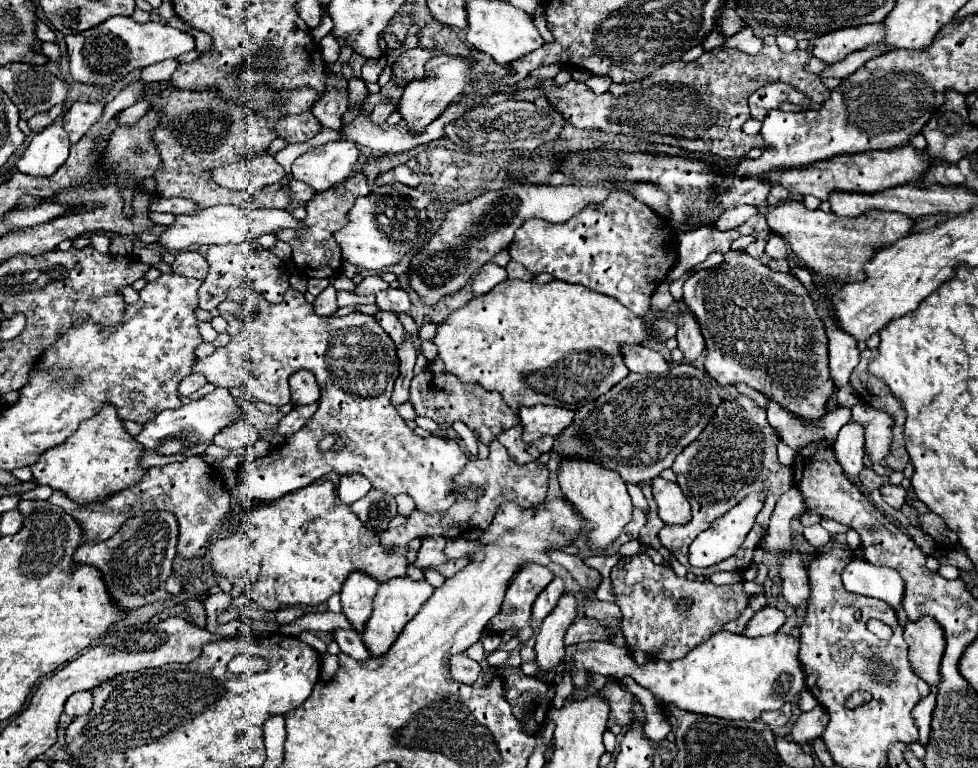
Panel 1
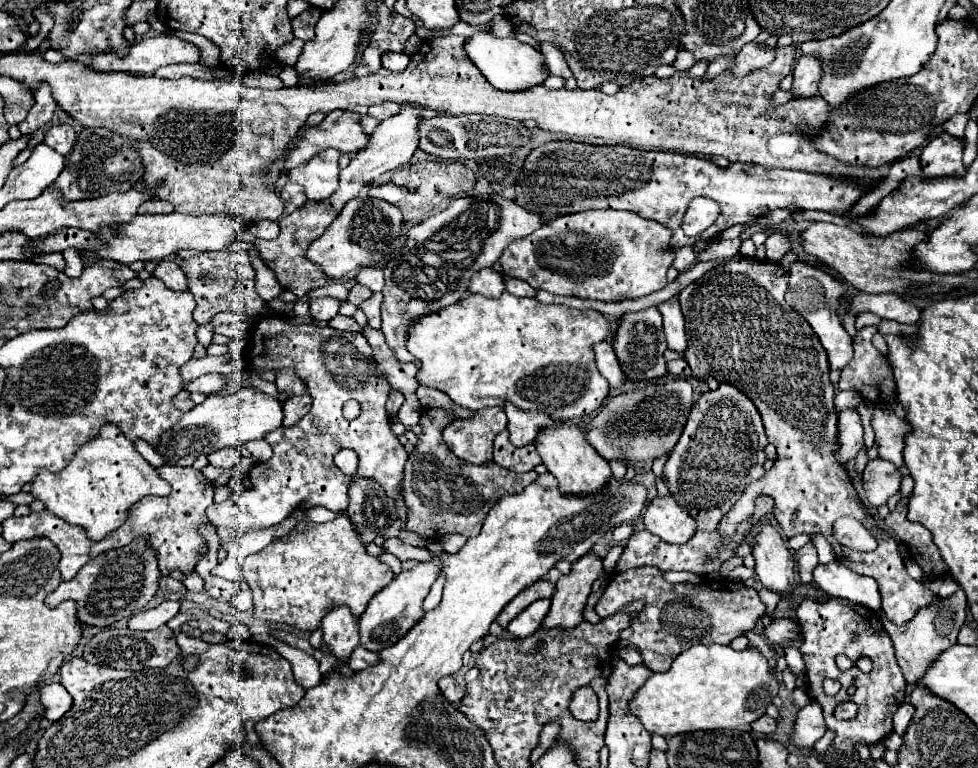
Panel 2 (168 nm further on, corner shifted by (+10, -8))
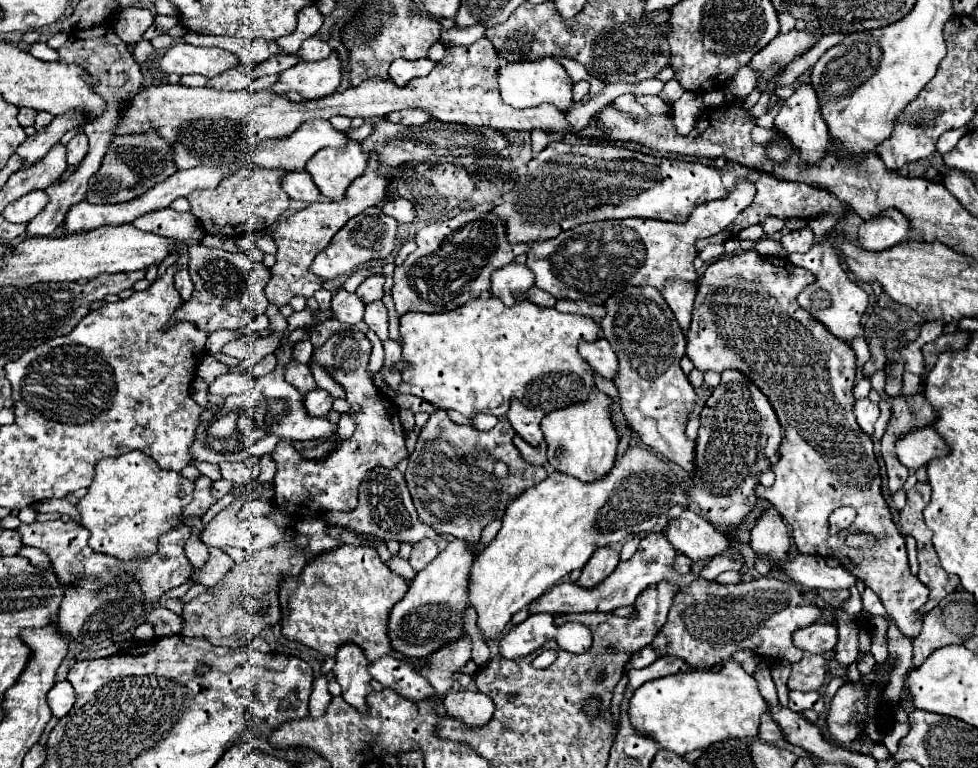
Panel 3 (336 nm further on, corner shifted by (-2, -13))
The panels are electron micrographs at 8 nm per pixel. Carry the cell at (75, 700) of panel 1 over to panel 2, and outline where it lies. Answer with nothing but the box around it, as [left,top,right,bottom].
[39,682,71,722]

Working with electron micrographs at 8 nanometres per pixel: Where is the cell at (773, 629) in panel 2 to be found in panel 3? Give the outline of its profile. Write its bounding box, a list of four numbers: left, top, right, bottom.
[795,623,837,653]

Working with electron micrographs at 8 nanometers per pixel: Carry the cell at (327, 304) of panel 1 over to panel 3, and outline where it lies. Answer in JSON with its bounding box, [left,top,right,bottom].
[331,289,365,325]

